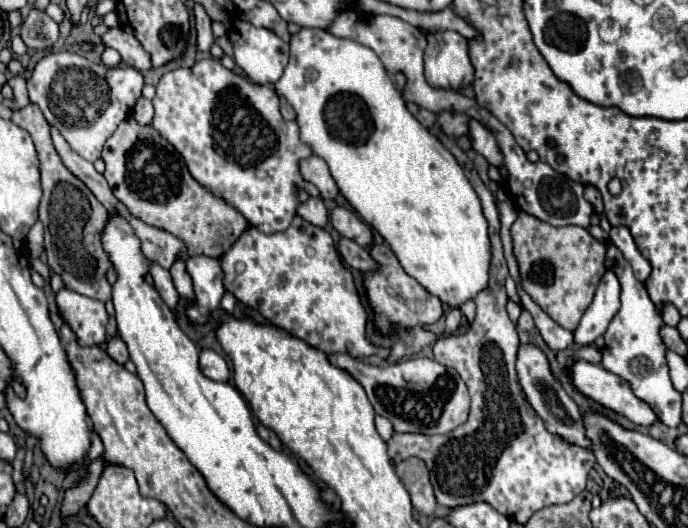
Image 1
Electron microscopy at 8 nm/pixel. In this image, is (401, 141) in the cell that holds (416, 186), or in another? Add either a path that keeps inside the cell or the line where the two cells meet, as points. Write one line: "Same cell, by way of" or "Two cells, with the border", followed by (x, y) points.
Same cell, by way of (406, 180), (404, 160)

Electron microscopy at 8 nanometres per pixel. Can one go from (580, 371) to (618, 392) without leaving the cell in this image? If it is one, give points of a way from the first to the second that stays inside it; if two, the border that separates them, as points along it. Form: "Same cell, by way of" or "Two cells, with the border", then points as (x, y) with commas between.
Same cell, by way of (613, 383)

